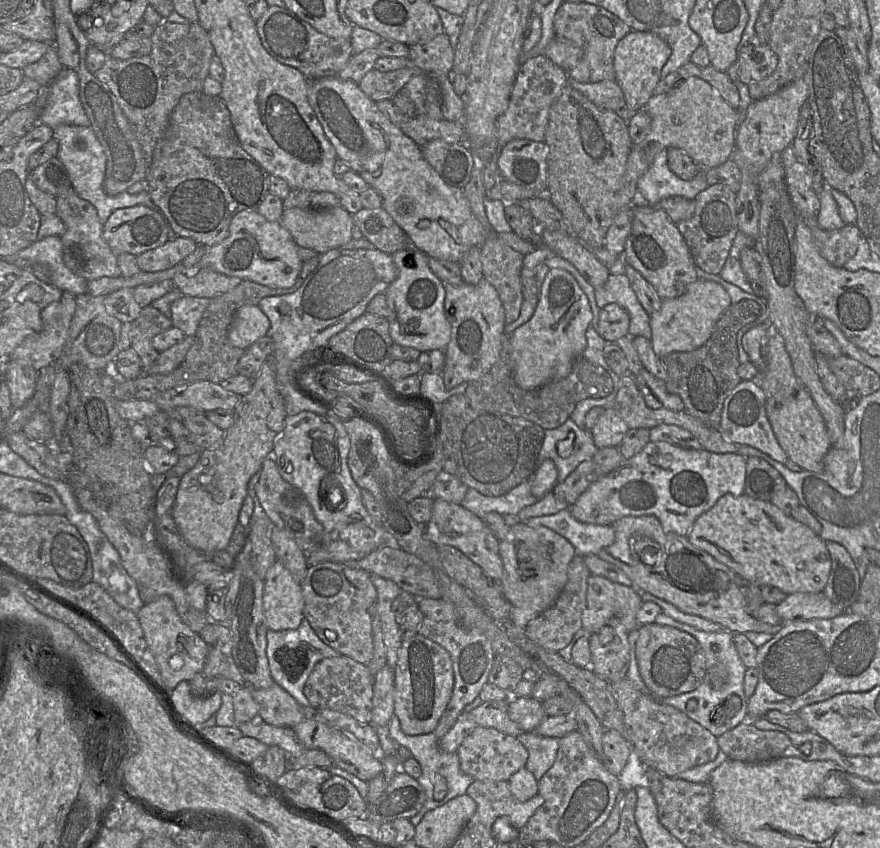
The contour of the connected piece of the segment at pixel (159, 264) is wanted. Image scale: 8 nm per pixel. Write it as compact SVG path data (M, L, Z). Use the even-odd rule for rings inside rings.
M184 237L168 240L164 245L137 256L138 267L141 272L168 270L181 263L196 247L194 241Z

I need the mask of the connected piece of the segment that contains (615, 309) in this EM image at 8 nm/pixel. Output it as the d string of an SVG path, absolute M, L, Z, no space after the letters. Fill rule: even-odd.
M612 303L600 309L596 332L606 342L616 342L629 336L630 317L627 311L618 304Z

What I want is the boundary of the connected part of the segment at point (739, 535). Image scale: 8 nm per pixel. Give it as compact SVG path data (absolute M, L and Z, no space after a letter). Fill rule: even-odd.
M745 494L723 495L710 510L696 519L686 537L738 577L759 587L776 587L786 595L821 593L829 578L831 559L825 542L771 502Z

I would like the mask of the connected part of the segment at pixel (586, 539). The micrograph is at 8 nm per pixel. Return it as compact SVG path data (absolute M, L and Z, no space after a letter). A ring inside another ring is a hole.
M570 508L553 515L530 518L521 523L530 526L544 526L566 538L575 548L576 554L585 557L597 555L615 540L613 525L586 524L575 519Z

